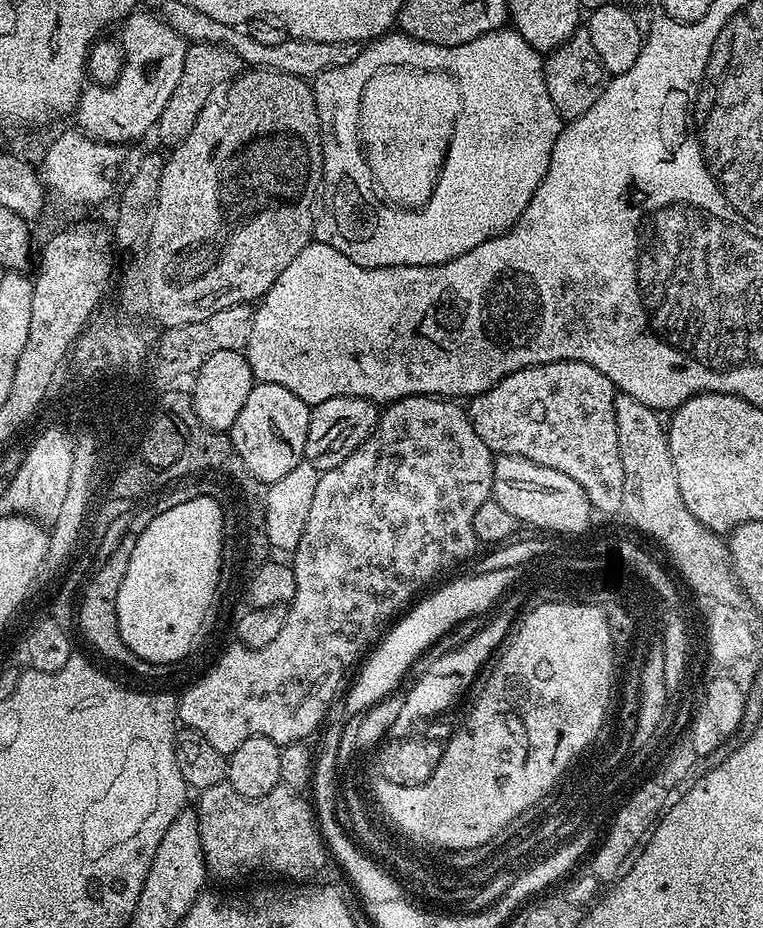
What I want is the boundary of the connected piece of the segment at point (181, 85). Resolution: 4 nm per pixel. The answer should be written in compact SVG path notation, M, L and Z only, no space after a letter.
M189 44L186 50L186 62L182 62L182 78L178 78L178 86L174 86L174 94L170 94L170 102L166 102L166 110L162 110L160 121L156 124L155 135L160 135L168 146L181 144L190 134L202 106L210 98L210 94L218 87L236 79L242 71L238 54L234 50L223 48L217 44Z

